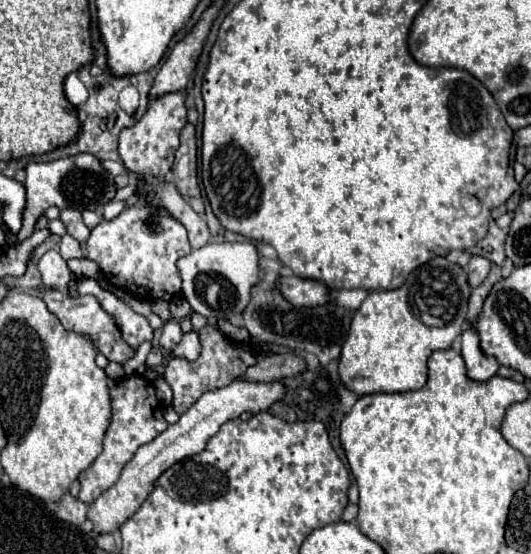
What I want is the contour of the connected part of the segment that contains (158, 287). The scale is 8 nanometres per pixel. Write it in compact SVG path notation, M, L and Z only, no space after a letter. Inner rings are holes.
M145 205L127 207L113 221L103 221L91 229L85 249L87 257L101 267L105 281L117 289L127 291L135 299L163 299L169 303L183 299L177 261L179 257L191 253L191 245L187 239L187 229L183 229L183 225L175 221L167 209Z

